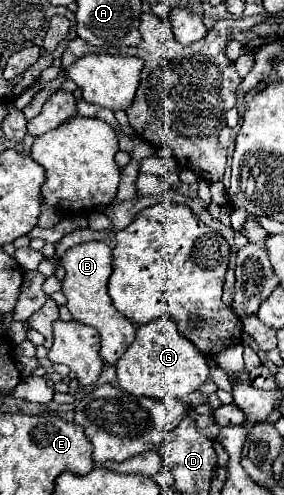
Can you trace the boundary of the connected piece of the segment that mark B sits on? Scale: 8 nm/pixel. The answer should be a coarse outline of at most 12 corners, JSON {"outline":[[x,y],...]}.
{"outline":[[85,242],[61,256],[73,318],[99,330],[115,364],[135,324],[107,294],[113,248]]}

